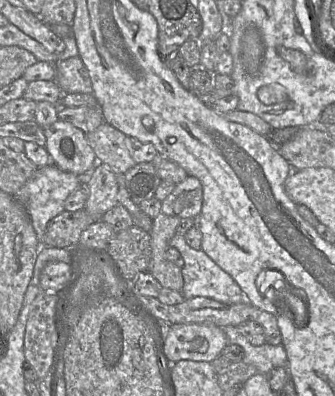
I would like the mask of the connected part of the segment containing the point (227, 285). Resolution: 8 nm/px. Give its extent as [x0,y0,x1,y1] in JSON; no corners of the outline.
[169,234,247,305]

